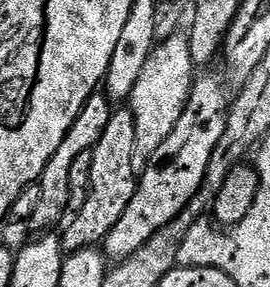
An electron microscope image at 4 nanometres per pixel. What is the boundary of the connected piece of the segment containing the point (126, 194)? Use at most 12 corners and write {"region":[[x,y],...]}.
{"region":[[114,109],[92,151],[66,255],[104,243],[135,196],[135,116]]}

